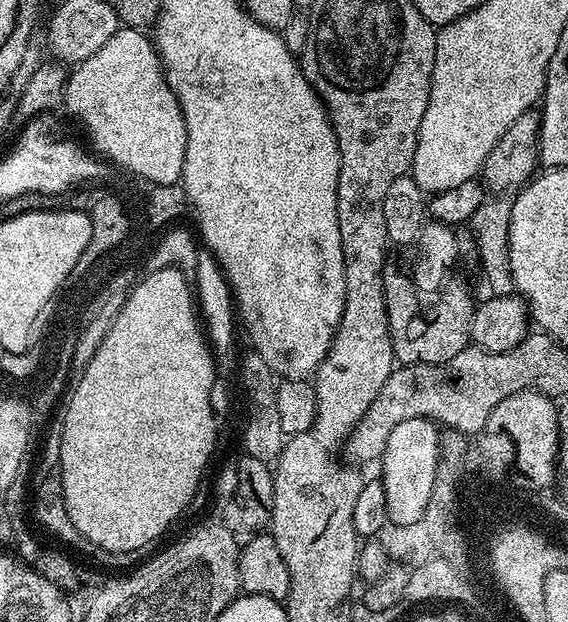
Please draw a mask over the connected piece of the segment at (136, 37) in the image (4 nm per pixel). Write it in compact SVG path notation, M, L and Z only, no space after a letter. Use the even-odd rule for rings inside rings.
M120 26L97 53L74 64L67 78L63 107L77 122L87 126L90 146L104 160L124 167L132 176L173 186L183 177L185 117L163 75L154 42L143 35L146 34L142 30Z

